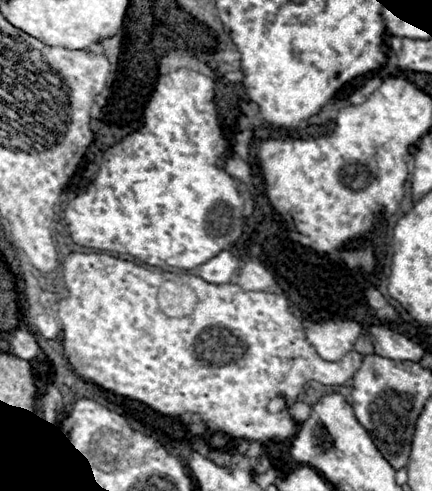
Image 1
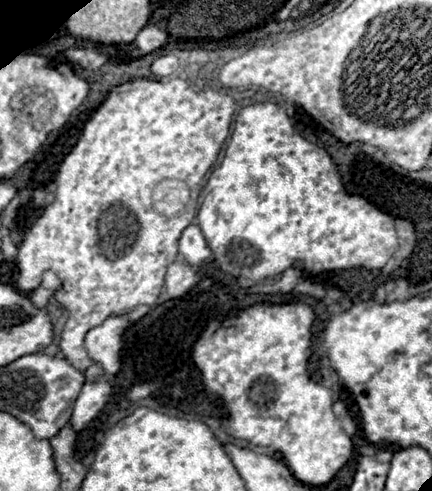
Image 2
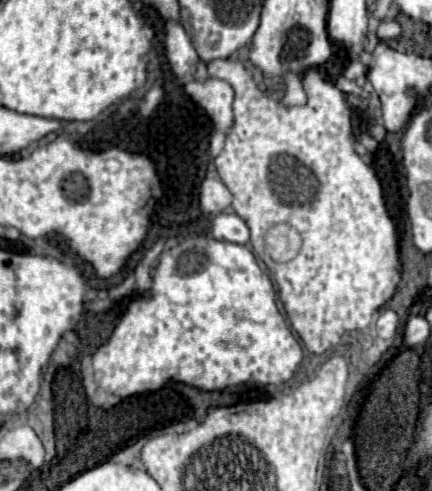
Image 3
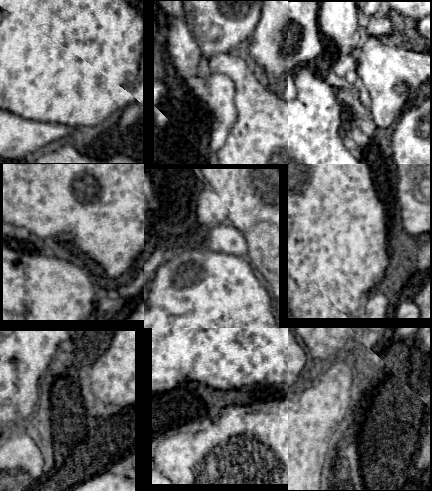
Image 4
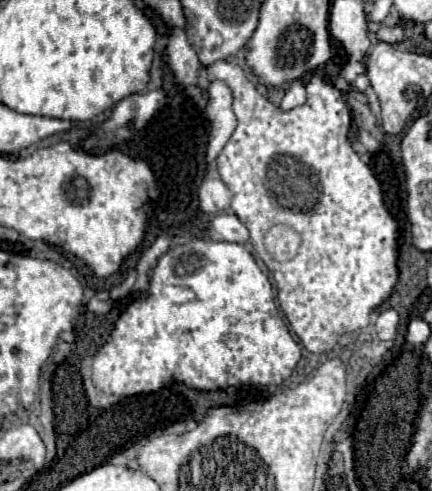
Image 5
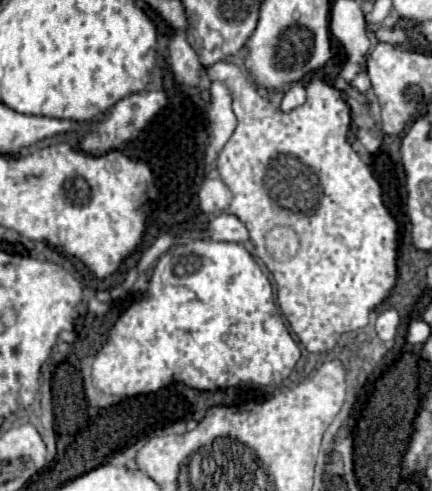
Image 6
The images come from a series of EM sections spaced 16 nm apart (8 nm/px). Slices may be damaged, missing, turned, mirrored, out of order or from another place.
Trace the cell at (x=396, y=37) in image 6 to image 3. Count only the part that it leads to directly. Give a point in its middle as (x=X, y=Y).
(x=386, y=29)

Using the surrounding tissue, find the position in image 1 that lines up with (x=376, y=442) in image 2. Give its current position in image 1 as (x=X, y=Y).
(x=383, y=55)

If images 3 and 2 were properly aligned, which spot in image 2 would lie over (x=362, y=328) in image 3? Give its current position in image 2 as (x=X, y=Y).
(x=184, y=81)

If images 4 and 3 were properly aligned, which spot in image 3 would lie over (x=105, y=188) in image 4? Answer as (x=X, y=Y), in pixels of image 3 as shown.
(x=95, y=189)

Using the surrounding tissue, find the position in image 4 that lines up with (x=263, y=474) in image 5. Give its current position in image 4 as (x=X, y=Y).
(x=278, y=473)

